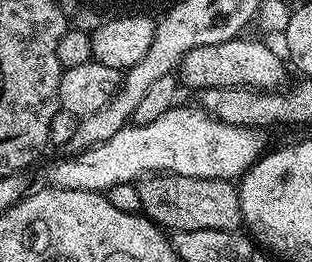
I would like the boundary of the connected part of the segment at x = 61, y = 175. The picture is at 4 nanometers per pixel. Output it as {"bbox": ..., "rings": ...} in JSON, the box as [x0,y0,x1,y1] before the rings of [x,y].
{"bbox":[46,104,266,193],"rings":[[[175,104],[173,109],[164,111],[160,119],[152,119],[147,125],[127,124],[126,128],[112,135],[112,139],[56,162],[46,173],[50,180],[47,182],[55,189],[96,193],[120,183],[137,182],[147,175],[167,173],[234,181],[243,177],[263,156],[266,141],[257,128],[224,123],[201,107],[193,109],[182,104]]]}

